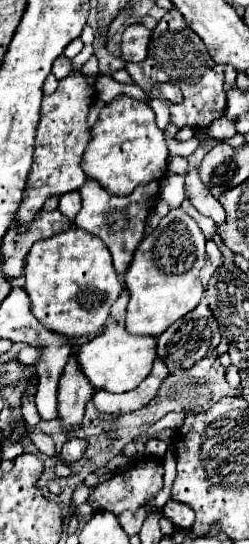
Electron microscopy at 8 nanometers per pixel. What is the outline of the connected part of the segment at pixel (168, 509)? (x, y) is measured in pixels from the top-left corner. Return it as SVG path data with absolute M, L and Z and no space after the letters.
M169 500L163 506L163 514L179 528L191 528L191 524L195 520L193 508L189 508L189 504L183 504L183 502L177 502L177 500Z

